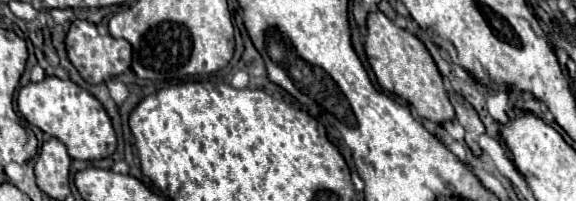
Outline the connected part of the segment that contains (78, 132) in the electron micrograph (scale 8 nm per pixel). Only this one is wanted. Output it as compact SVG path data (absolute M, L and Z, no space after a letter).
M46 76L38 84L30 82L18 92L18 110L32 126L58 138L74 160L102 160L112 156L116 150L116 132L104 106L72 80Z

